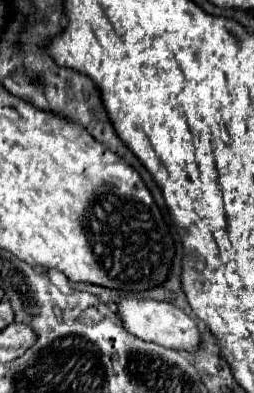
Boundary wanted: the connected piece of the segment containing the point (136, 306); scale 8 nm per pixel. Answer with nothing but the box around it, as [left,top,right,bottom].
[117,297,199,351]

